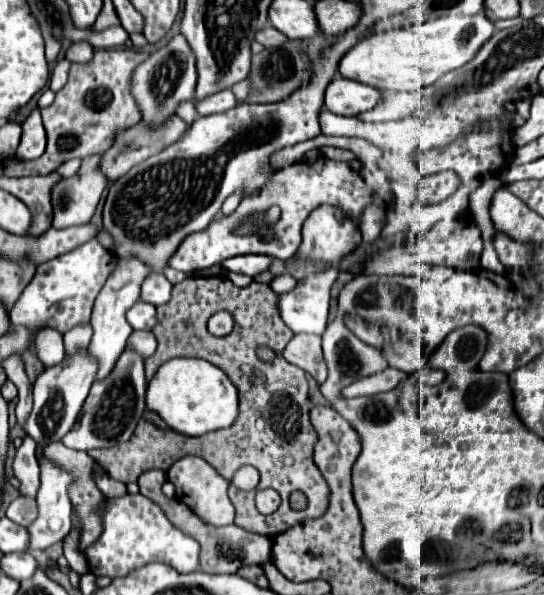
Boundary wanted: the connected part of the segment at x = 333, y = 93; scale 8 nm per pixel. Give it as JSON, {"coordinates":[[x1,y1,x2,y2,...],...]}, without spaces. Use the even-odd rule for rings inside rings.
{"coordinates":[[346,77,332,79,326,89,326,109,336,115,356,117,364,111,374,109,382,101,382,91]]}

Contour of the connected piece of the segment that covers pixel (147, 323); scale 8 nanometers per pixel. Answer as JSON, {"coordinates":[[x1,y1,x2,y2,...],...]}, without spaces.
{"coordinates":[[138,301,128,313,126,313,128,323,132,325,132,329,154,329,154,325,158,323,156,317,156,307,144,301]]}

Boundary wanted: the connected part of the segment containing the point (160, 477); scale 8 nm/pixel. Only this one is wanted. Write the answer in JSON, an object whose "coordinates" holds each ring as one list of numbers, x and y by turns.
{"coordinates":[[150,469,146,473,142,473,138,477,138,485,140,485,140,493,150,497,152,501,156,501,166,517,180,529,184,531,186,535,194,537,202,551,200,551,200,569,206,571,206,573,236,573,240,567,244,565,264,565,264,563,270,563,274,561,272,557,272,541,264,535,258,535,258,533,250,533,250,531,244,531,236,525,228,525,228,527,214,527,214,525,208,525,204,523,194,511,188,509,188,505,184,505,182,501,178,499,166,499,160,491,160,487,164,485,166,481,166,473,160,471,160,469]]}

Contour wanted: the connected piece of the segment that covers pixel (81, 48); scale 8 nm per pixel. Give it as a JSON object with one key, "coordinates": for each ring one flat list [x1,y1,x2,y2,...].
{"coordinates":[[74,43,68,51,66,51,66,59,72,63,88,63,94,57,94,49,86,43]]}

